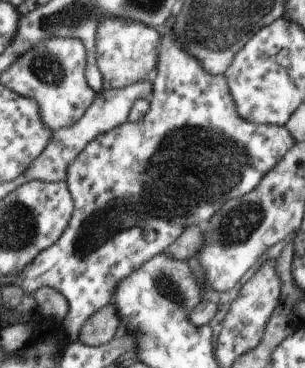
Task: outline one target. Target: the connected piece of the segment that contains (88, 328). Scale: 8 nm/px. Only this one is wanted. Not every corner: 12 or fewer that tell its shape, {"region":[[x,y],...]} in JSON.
{"region":[[111,302],[82,325],[78,342],[108,344],[121,333]]}

